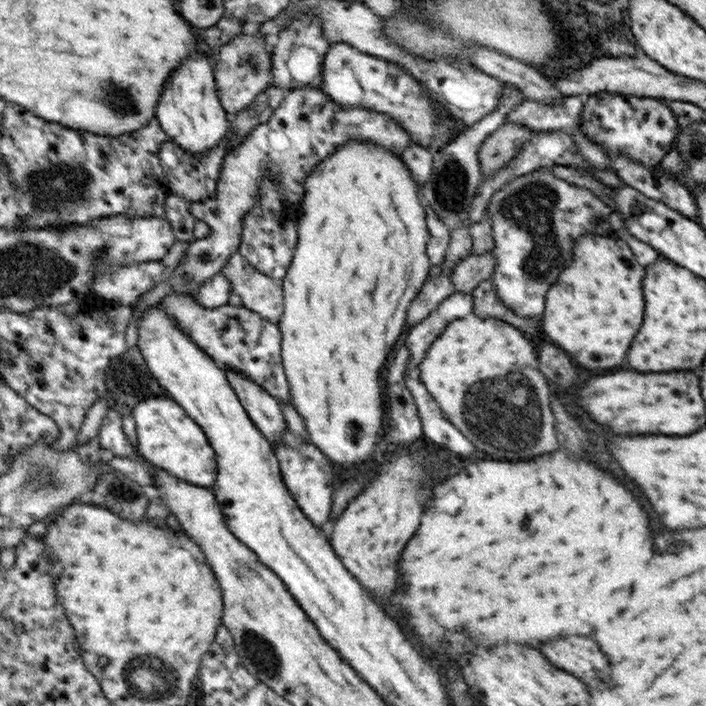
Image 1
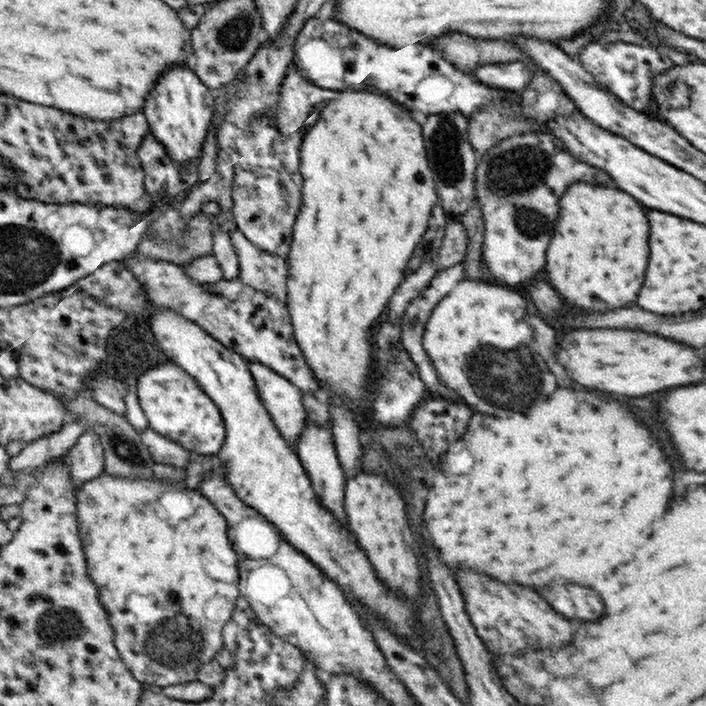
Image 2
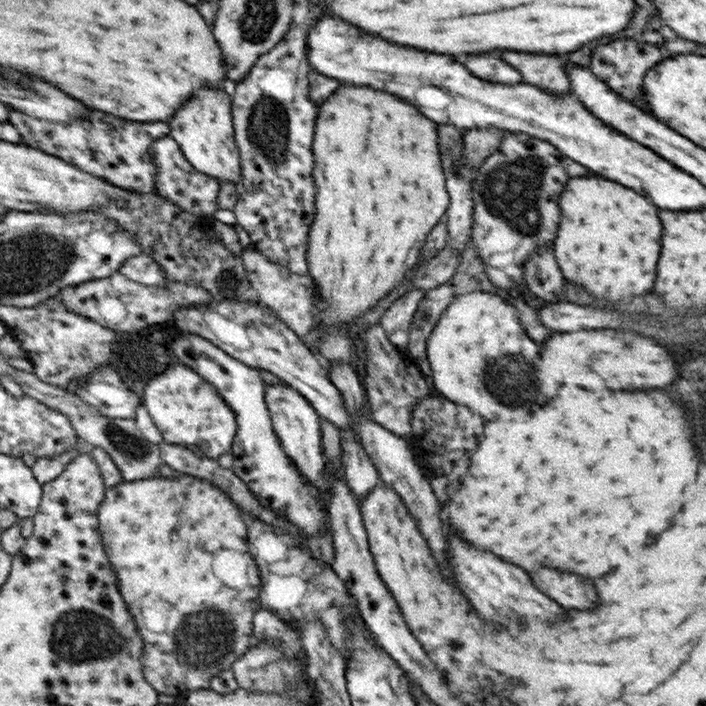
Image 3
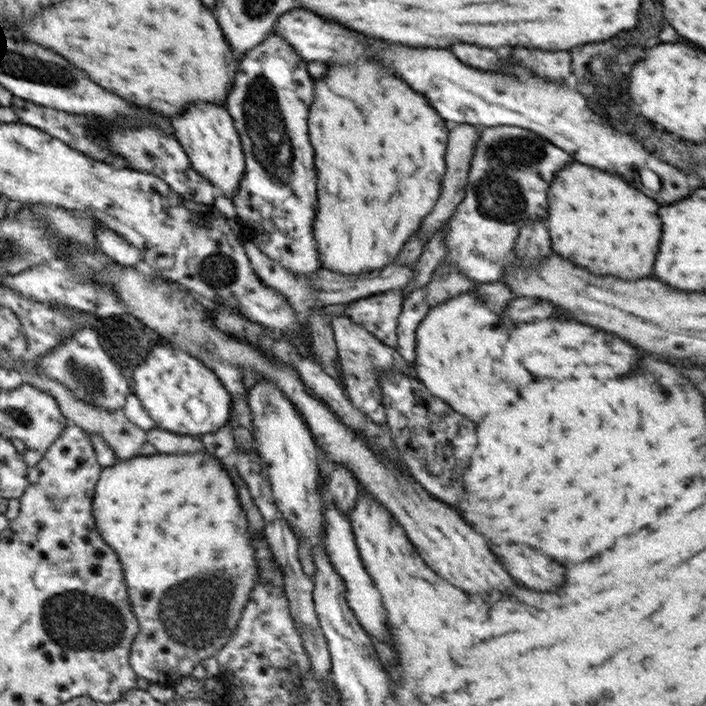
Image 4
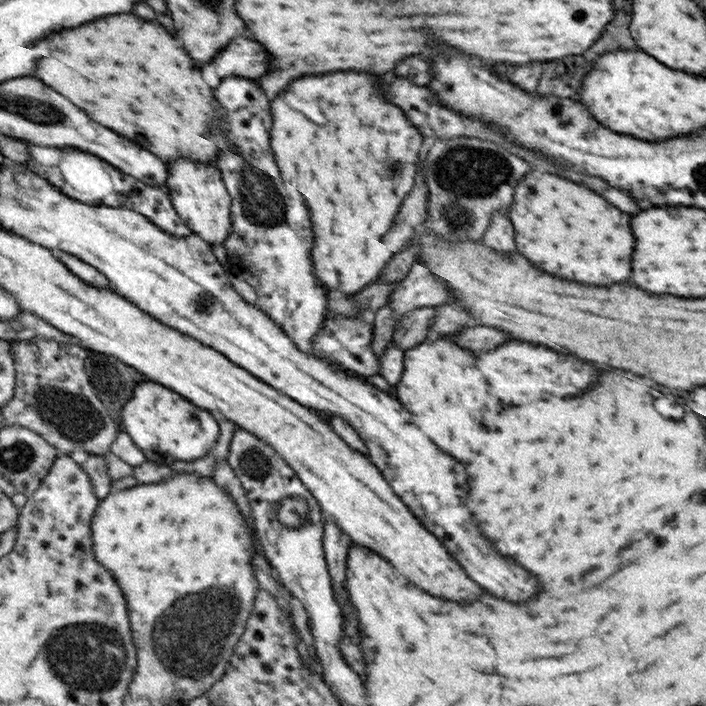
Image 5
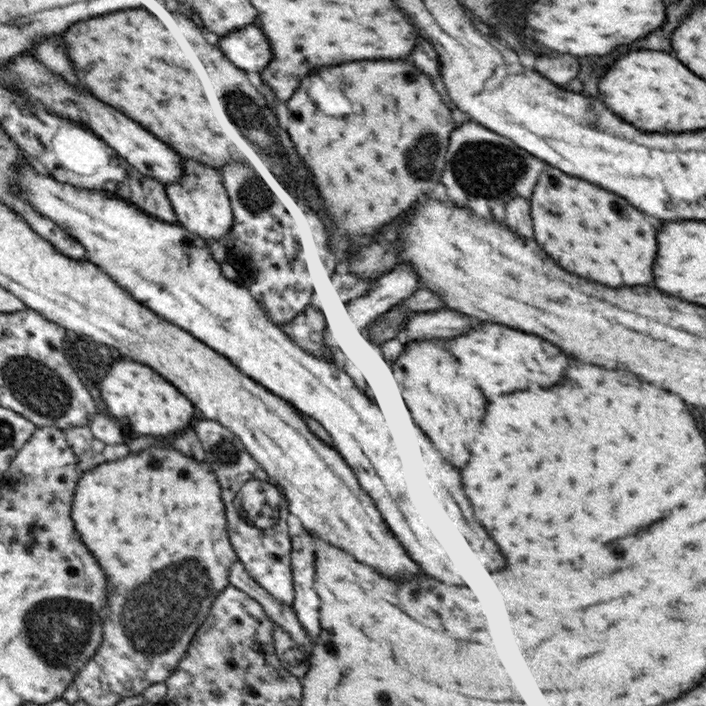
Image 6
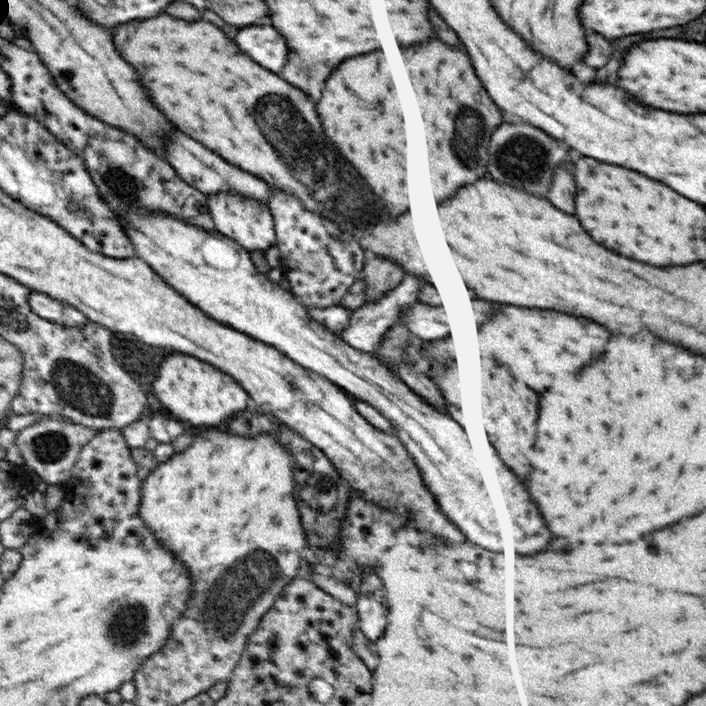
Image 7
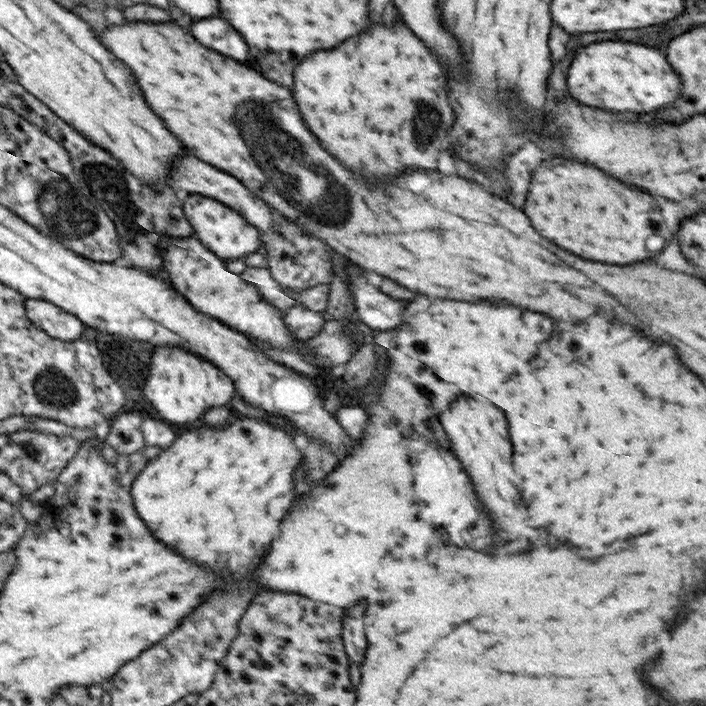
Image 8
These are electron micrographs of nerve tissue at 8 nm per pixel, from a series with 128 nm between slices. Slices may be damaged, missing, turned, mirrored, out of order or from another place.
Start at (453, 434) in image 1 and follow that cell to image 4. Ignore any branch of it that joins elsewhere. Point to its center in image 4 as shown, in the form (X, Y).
(415, 308)

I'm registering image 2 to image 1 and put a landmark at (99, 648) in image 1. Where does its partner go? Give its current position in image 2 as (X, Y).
(113, 621)

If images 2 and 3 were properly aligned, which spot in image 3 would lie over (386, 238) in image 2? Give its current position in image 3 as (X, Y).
(394, 242)

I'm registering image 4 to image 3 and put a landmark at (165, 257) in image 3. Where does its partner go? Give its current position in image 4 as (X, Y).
(158, 241)

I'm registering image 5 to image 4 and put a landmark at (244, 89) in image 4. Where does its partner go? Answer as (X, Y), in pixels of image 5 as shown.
(207, 112)

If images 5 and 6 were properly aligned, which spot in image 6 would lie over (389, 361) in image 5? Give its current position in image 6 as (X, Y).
(385, 344)

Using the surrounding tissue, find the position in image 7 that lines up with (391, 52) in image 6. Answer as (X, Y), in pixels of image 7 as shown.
(429, 44)

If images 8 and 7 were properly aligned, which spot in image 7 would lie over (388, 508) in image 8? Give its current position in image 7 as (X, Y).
(405, 502)

